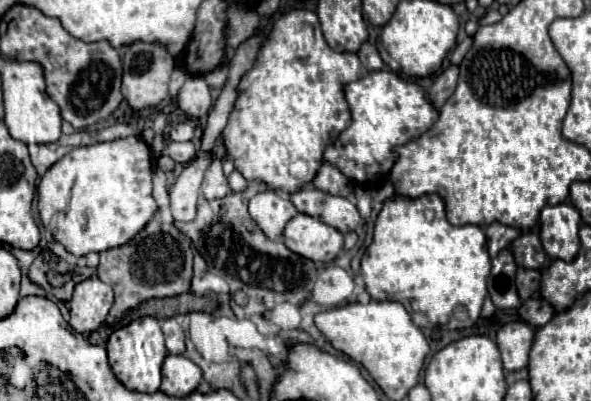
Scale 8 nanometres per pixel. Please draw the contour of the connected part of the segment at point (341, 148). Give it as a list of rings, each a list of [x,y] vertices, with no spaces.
[[[389,69],[371,71],[365,77],[349,83],[345,87],[345,99],[353,113],[353,123],[339,135],[339,139],[327,147],[325,161],[339,165],[347,177],[361,185],[381,183],[387,179],[395,163],[395,149],[411,141],[413,137],[427,131],[439,117],[437,107],[427,99],[421,85],[415,81],[405,81]]]

